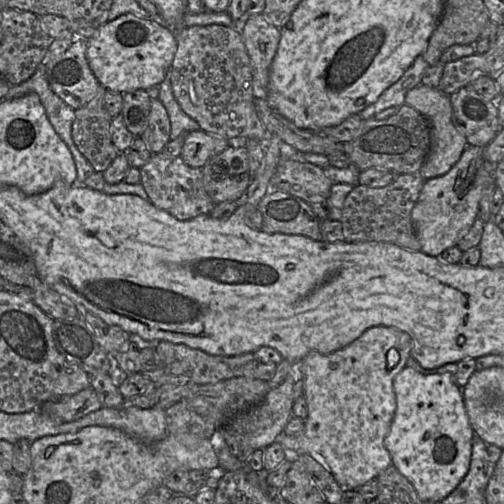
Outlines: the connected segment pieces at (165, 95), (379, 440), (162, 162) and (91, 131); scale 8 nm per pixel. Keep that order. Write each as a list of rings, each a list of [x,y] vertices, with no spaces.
[[[169,72],[159,84],[159,91],[158,98],[166,108],[171,122],[170,140],[176,139],[183,133],[201,130],[199,124],[181,109],[175,99]]]
[[[372,326],[353,342],[334,352],[309,352],[297,366],[298,376],[304,381],[308,407],[304,432],[298,437],[290,437],[282,431],[274,442],[291,455],[309,453],[320,458],[344,490],[357,489],[376,479],[381,471],[392,464],[391,456],[384,447],[384,438],[396,409],[393,379],[406,366],[410,351],[411,338],[406,332],[390,326]]]
[[[161,152],[153,154],[140,168],[140,182],[149,201],[159,209],[165,210],[178,220],[190,220],[202,214],[210,214],[215,207],[205,190],[201,168],[188,166],[179,157],[166,157]]]
[[[100,84],[93,98],[75,110],[71,130],[78,150],[98,173],[105,171],[119,154],[111,136],[113,118],[104,106],[104,95],[107,91]]]

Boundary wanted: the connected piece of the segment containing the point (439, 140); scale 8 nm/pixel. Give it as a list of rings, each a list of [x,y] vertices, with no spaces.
[[[420,84],[407,92],[405,104],[419,111],[430,123],[430,151],[419,170],[421,176],[424,180],[427,180],[444,175],[458,161],[468,145],[465,136],[453,124],[453,110],[449,95],[443,93],[438,88]]]

